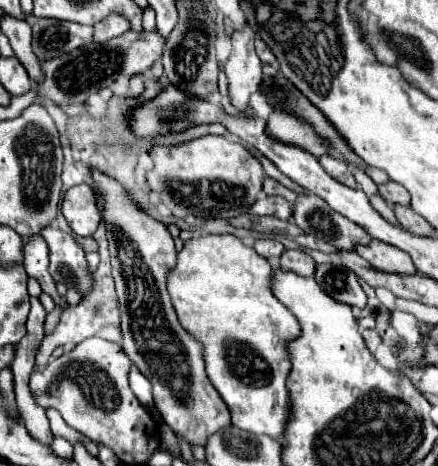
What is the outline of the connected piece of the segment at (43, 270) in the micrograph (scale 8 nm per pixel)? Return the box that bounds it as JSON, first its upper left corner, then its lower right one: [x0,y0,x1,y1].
[22,237,58,297]

